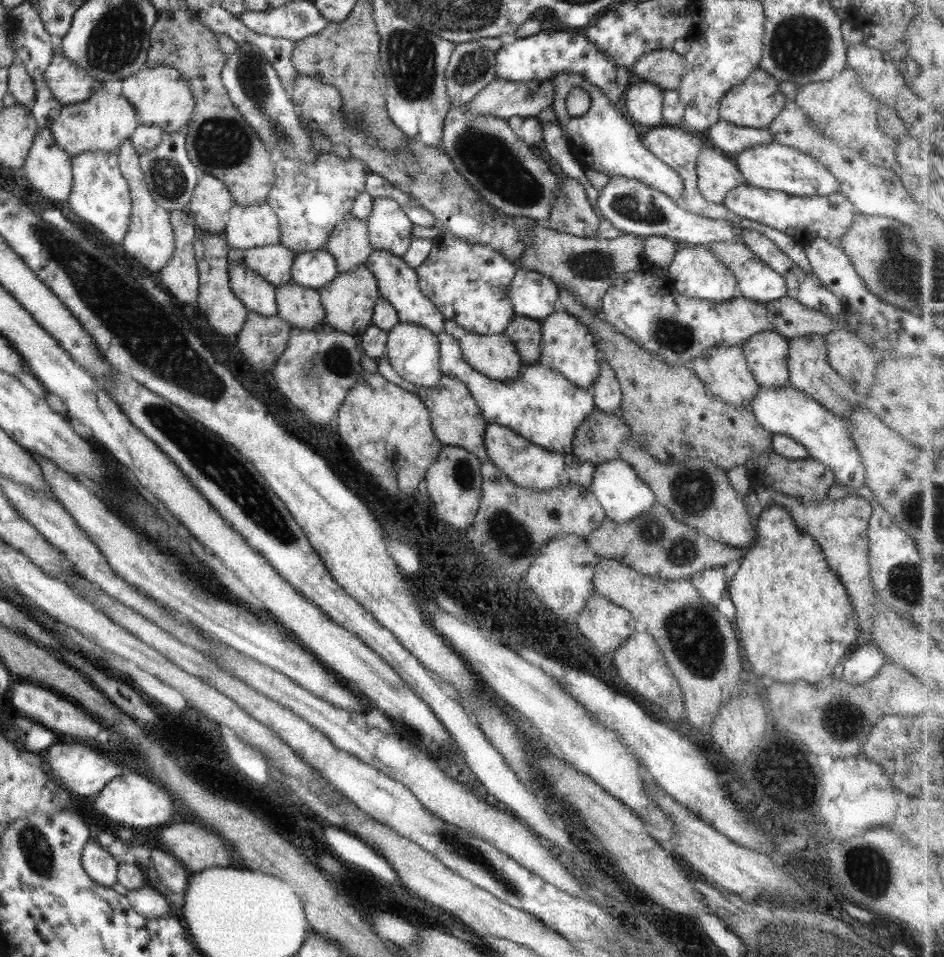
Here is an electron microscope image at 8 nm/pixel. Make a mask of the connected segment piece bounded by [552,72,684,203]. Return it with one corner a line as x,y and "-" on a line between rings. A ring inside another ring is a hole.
559,72
552,80
555,84
555,101
552,109
556,113
558,124
564,129
564,134
568,138
572,154
583,168
594,168
610,177
624,176
638,180
680,203
684,192
682,177
646,148
643,139
636,131
636,124
626,114
620,112
597,86
590,84
579,74
565,72
-
572,88
582,88
590,94
590,110
584,116
568,116
566,112
566,104
562,100
566,100

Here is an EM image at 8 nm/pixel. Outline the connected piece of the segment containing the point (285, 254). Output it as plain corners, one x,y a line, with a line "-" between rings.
279,243
262,248
230,249
228,260
232,263
244,261
246,268
278,288
292,282
291,268
296,255

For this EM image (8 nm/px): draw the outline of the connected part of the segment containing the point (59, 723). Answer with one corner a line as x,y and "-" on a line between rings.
16,684
12,688
12,704
26,718
30,718
30,720
54,730
54,732
62,732
62,734
70,734
70,736
88,736
88,738
96,739
99,732
102,731
101,722
88,718
80,708
76,708
76,704
66,702
64,698
58,698
56,694
52,694
48,690
38,684

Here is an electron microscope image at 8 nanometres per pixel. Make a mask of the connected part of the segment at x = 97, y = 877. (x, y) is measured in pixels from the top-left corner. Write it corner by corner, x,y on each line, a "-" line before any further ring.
92,839
87,842
81,859
86,874
97,884
112,887
117,883
119,862

